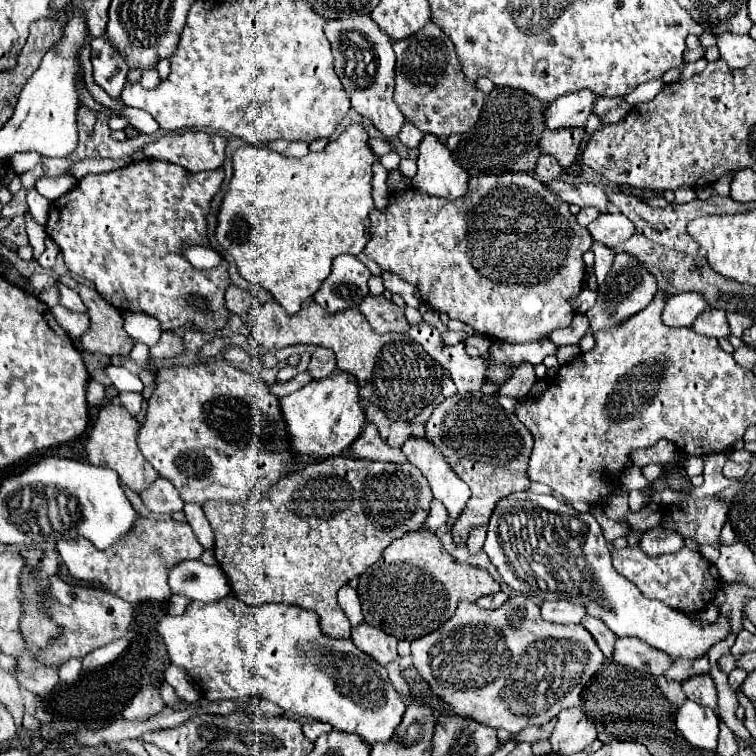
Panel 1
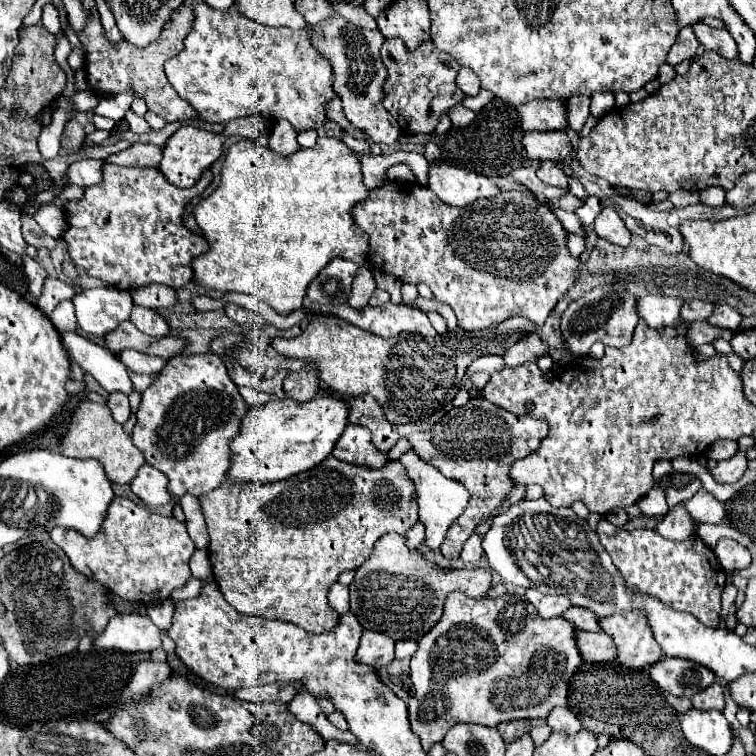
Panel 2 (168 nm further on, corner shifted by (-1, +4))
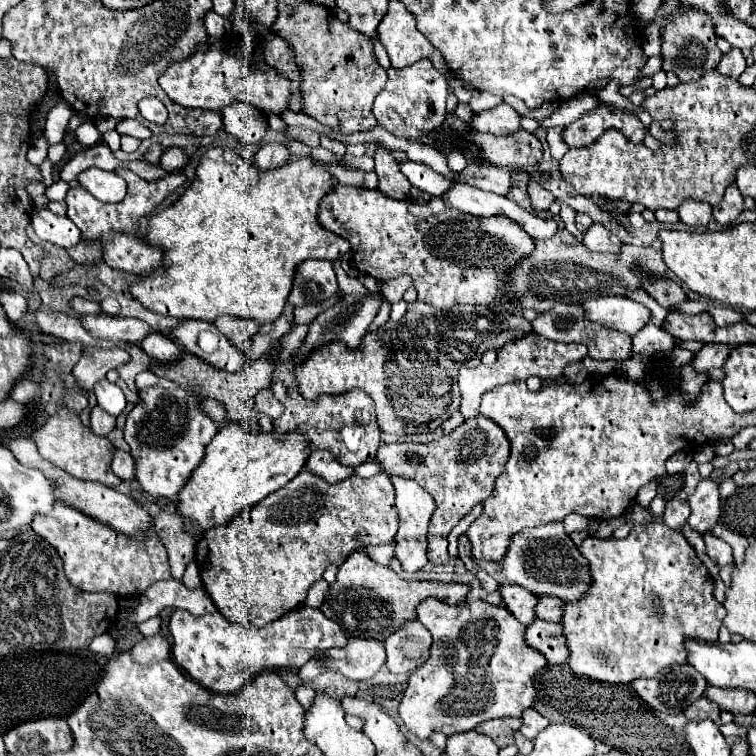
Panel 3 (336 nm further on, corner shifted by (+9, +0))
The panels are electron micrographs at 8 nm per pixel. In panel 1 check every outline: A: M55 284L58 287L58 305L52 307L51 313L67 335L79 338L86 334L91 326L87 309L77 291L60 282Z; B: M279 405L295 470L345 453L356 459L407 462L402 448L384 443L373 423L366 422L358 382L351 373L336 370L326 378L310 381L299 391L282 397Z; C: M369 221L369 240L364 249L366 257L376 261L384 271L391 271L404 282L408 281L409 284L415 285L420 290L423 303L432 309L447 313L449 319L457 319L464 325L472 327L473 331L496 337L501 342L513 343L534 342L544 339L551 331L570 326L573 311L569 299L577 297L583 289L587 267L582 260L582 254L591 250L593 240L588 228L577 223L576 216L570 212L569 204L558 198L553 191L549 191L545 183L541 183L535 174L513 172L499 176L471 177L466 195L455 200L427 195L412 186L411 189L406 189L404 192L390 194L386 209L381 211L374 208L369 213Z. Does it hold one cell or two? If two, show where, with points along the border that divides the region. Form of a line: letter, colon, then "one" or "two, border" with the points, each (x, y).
A: two, border (58, 304), (71, 310), (86, 312)
B: two, border (367, 422), (349, 445), (346, 452)
C: one

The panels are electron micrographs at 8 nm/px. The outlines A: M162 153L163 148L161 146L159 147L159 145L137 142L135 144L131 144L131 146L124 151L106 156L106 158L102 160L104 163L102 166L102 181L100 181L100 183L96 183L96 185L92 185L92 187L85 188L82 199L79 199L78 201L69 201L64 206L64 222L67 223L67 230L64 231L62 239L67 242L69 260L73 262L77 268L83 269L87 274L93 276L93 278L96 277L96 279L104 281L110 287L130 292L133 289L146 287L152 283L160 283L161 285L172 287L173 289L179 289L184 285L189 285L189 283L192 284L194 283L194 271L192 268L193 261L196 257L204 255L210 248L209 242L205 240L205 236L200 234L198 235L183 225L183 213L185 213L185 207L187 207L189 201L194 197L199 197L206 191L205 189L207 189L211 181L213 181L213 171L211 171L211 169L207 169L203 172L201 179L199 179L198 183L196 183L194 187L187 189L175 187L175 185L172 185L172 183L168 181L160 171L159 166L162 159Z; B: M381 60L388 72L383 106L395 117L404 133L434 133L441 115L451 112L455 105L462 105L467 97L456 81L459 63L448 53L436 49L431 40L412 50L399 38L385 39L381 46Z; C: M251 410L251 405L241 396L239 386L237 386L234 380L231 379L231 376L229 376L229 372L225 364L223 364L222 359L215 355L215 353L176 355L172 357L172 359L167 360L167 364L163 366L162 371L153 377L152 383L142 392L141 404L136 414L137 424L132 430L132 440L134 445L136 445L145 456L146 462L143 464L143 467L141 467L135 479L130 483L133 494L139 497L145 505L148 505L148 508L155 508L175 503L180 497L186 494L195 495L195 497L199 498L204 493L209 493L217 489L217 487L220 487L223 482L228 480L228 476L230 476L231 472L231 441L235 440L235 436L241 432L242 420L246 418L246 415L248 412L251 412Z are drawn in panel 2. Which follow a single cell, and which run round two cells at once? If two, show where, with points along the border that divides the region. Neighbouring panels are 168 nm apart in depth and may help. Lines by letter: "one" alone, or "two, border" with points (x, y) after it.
A: two, border (104, 164), (107, 162), (121, 166), (158, 167)
B: one
C: two, border (145, 462), (149, 462), (166, 476), (166, 488), (176, 500)

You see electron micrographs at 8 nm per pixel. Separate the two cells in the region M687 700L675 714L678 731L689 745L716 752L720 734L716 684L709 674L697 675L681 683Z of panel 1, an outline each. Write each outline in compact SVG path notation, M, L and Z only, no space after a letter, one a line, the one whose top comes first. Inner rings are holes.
M709 674L697 675L681 683L687 700L692 700L703 707L717 710L718 696L716 684Z
M686 700L675 714L678 731L689 745L704 751L716 752L721 719L715 709Z

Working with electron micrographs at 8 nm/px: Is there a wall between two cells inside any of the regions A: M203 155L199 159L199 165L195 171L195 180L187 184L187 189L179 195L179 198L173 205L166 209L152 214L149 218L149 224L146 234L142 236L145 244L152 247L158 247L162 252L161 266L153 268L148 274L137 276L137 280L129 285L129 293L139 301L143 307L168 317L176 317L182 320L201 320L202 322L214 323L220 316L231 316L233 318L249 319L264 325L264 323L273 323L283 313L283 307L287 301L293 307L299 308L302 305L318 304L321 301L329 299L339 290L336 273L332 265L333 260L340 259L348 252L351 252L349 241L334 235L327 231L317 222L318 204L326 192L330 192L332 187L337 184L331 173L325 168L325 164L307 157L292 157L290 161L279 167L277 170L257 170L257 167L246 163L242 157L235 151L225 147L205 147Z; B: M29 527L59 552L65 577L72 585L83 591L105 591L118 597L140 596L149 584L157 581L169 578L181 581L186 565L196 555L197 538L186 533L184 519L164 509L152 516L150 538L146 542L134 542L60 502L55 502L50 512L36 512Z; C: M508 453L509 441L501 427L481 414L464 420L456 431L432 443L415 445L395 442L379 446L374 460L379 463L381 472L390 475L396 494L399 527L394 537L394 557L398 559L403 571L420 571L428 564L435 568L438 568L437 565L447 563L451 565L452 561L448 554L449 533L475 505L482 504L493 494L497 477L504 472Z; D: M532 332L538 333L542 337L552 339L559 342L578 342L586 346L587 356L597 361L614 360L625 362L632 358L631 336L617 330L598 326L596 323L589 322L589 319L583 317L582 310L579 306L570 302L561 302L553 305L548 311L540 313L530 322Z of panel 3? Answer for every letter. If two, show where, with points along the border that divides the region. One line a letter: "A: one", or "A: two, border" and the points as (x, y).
A: two, border (331, 262), (327, 259), (311, 257), (302, 260), (296, 266), (292, 276), (287, 300)
B: two, border (153, 527), (160, 543), (167, 552), (171, 577)
C: two, border (390, 477), (412, 478), (432, 498), (434, 507), (427, 526), (426, 547), (429, 563)
D: one

